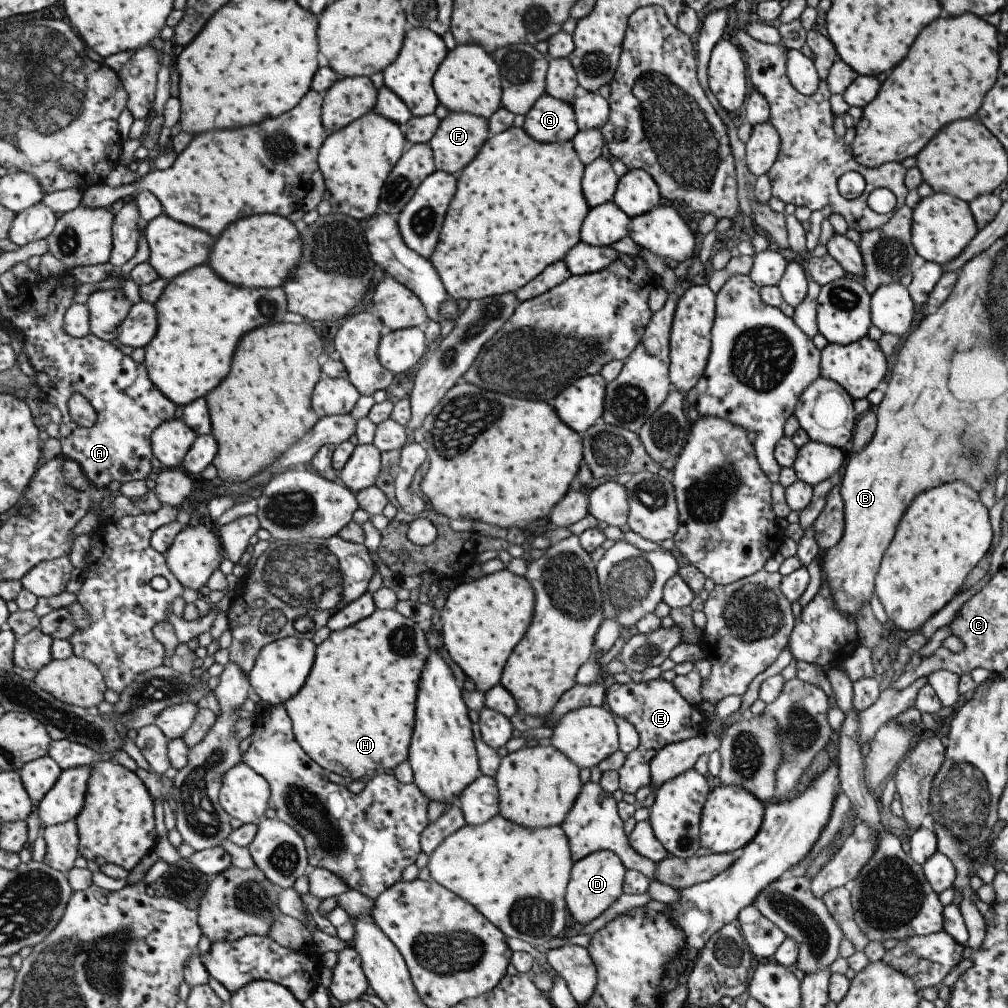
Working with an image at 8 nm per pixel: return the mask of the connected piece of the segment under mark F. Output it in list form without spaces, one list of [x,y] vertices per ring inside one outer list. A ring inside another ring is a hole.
[[[449,112],[444,119],[439,121],[432,137],[427,142],[432,152],[434,167],[437,171],[445,171],[456,176],[466,164],[471,162],[488,137],[488,124],[483,117],[462,112]]]

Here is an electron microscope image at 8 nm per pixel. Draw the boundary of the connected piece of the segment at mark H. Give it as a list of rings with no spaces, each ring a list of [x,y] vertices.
[[[375,609],[367,618],[362,618],[343,630],[331,631],[327,638],[315,647],[314,659],[309,674],[304,680],[303,686],[296,692],[291,700],[283,704],[284,709],[291,719],[292,733],[297,744],[305,751],[305,754],[313,759],[326,772],[335,772],[339,776],[349,776],[351,780],[359,780],[367,776],[367,772],[381,773],[393,770],[398,764],[406,760],[411,733],[414,729],[415,699],[417,696],[417,685],[420,680],[421,671],[424,669],[430,646],[426,634],[419,628],[416,622],[401,616],[393,609]]]

